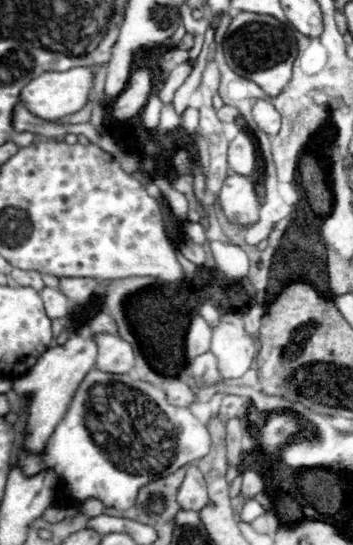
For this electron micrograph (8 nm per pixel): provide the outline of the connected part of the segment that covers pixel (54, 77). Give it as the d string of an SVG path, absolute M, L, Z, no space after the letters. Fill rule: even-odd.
M72 68L66 72L44 72L42 76L30 80L22 92L20 92L20 102L38 118L42 120L50 120L56 122L60 118L66 118L74 112L78 112L80 108L84 108L84 104L88 102L88 94L92 88L92 80L94 74L88 68Z

